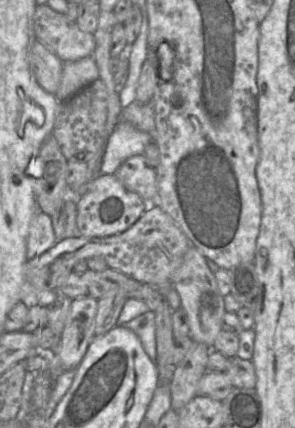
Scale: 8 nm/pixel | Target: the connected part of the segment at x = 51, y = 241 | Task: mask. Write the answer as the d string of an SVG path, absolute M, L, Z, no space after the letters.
M39 210L29 225L27 240L27 259L31 260L55 245L57 238L54 235L51 216Z

